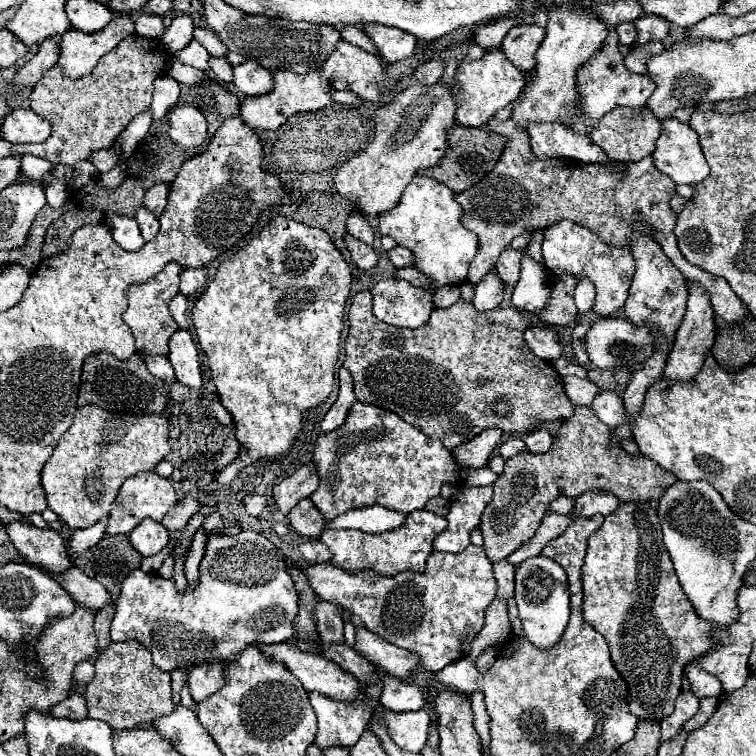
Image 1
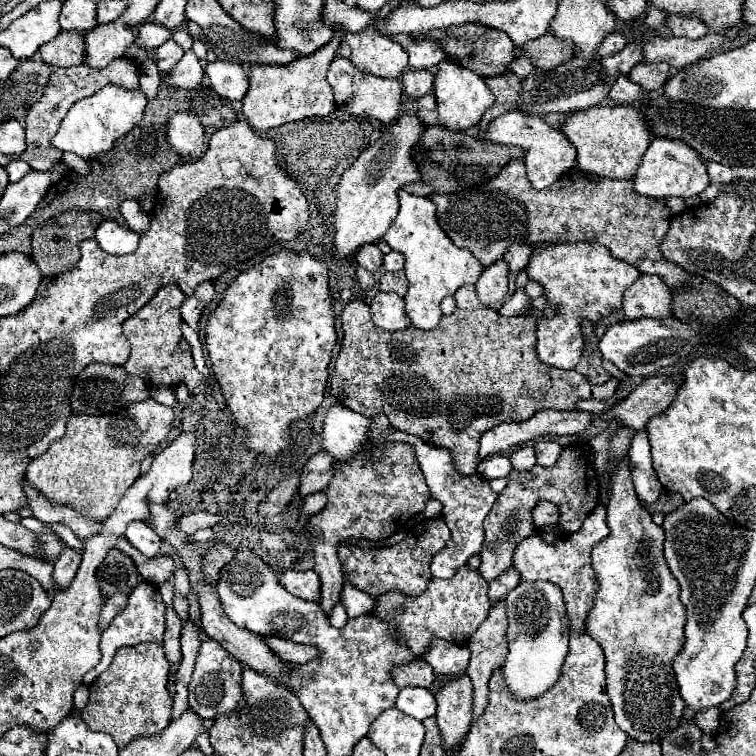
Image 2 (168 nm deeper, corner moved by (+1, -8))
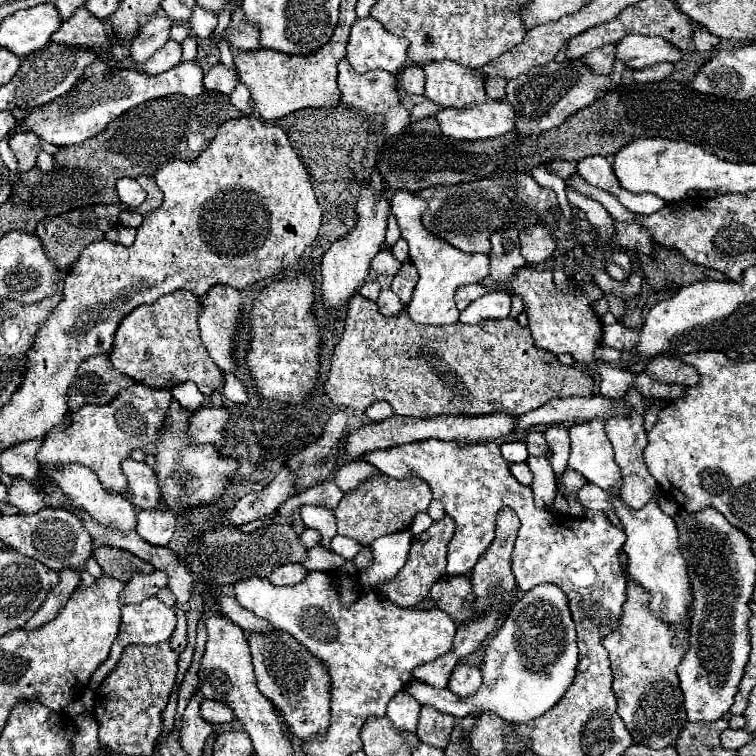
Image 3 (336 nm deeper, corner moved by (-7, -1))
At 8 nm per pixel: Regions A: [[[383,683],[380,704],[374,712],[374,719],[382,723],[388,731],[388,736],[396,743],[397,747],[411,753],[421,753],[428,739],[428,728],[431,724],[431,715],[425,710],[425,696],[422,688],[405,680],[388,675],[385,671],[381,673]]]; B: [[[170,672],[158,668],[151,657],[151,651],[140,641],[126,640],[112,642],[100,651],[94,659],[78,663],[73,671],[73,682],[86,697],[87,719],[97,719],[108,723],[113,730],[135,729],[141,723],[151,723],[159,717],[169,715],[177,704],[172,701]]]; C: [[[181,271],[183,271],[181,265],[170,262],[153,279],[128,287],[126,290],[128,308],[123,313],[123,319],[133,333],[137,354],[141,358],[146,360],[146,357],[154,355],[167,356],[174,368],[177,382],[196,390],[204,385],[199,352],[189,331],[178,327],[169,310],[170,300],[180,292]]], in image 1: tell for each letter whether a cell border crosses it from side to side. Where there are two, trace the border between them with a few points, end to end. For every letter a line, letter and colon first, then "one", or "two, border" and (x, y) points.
A: two, border (380, 706), (397, 711), (424, 708)
B: two, border (93, 659), (93, 676), (83, 690)
C: two, border (178, 327), (168, 339), (167, 356)

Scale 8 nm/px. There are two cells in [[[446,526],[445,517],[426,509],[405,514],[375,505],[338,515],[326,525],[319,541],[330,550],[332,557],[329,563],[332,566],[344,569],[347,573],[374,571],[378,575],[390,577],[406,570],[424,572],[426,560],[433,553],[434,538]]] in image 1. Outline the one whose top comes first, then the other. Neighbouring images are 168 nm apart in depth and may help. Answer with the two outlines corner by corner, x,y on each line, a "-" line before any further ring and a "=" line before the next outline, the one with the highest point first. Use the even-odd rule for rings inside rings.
375,505
338,515
326,527
333,530
357,530
376,535
401,527
406,517
405,513
=
420,509
407,514
404,524
393,531
373,535
357,530
333,530
326,527
320,534
319,541
330,550
332,557
329,563
332,566
344,569
347,573
374,571
378,575
390,577
406,570
424,572
426,560
433,553
434,538
446,526
445,517

